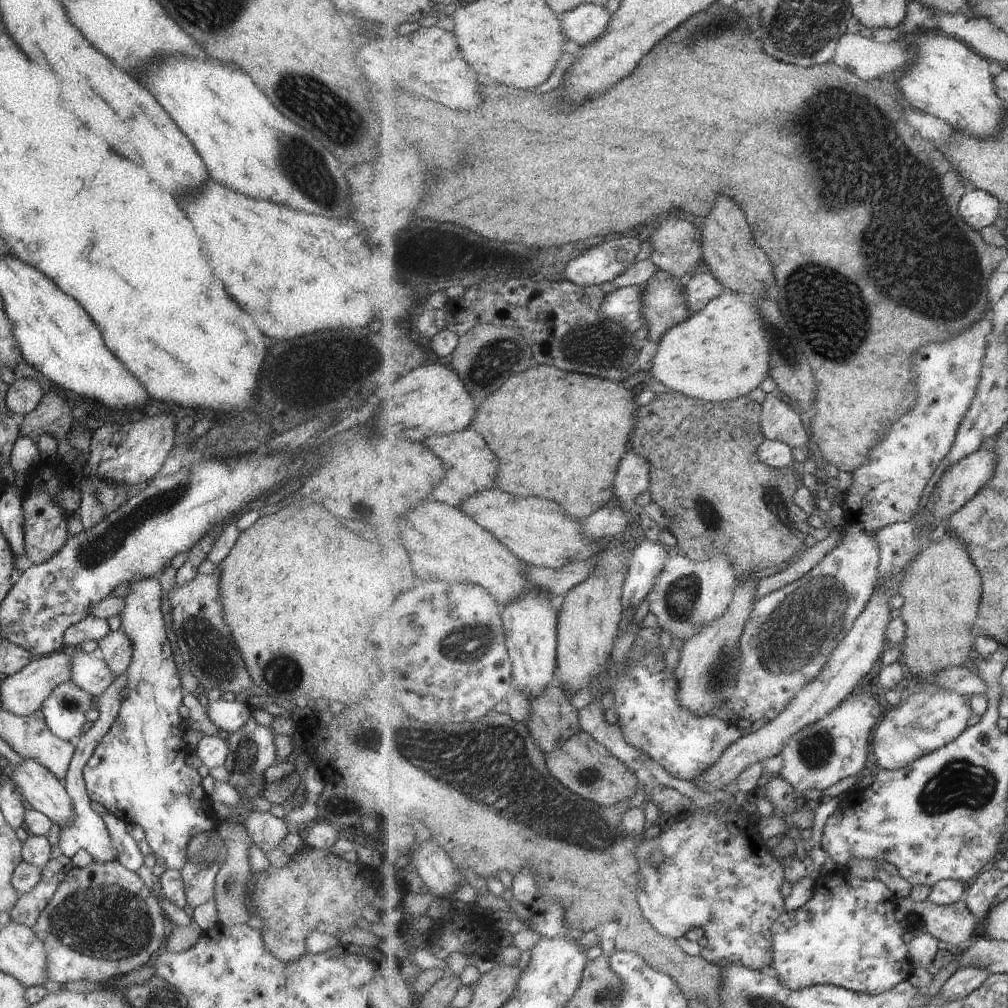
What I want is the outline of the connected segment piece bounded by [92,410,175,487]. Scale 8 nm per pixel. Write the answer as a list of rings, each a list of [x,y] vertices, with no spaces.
[[[149,412],[149,414],[143,414],[145,418],[137,420],[137,422],[129,422],[129,424],[123,424],[121,430],[127,438],[127,446],[123,450],[123,454],[119,454],[117,458],[107,458],[107,460],[101,460],[95,468],[92,468],[92,474],[96,475],[103,481],[114,481],[117,484],[130,486],[134,485],[143,486],[147,484],[155,474],[159,473],[165,457],[168,455],[174,444],[174,430],[173,422],[175,418],[173,416],[163,416],[157,412]]]

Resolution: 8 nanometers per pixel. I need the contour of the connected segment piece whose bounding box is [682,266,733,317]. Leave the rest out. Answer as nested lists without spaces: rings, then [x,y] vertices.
[[[700,267],[697,272],[685,280],[682,290],[687,297],[691,317],[701,312],[714,298],[727,292],[731,293],[726,286],[723,286],[707,268]]]

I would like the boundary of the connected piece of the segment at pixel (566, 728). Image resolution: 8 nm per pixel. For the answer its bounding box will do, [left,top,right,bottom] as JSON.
[527,683,581,752]

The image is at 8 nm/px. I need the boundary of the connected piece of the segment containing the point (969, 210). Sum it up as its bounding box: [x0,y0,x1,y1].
[959,190,1002,231]

